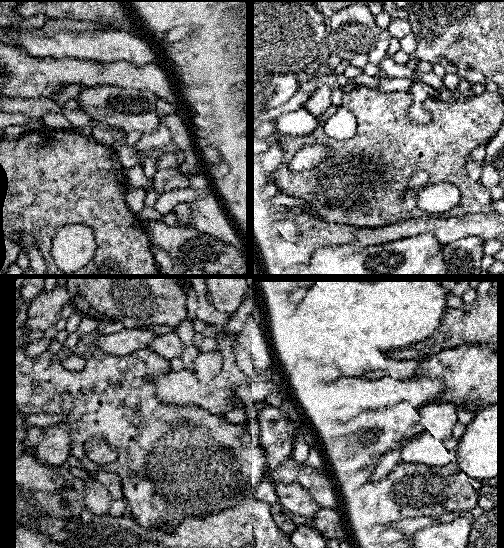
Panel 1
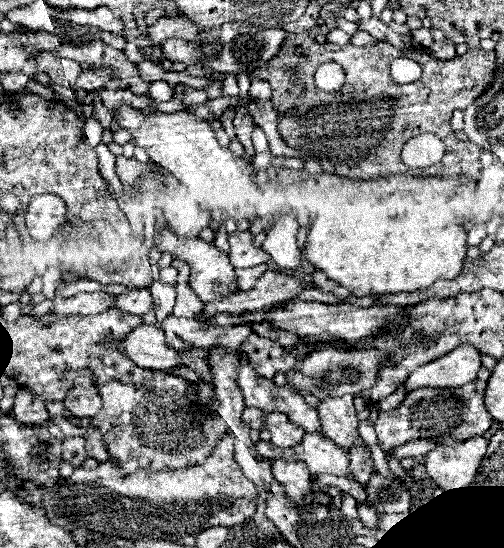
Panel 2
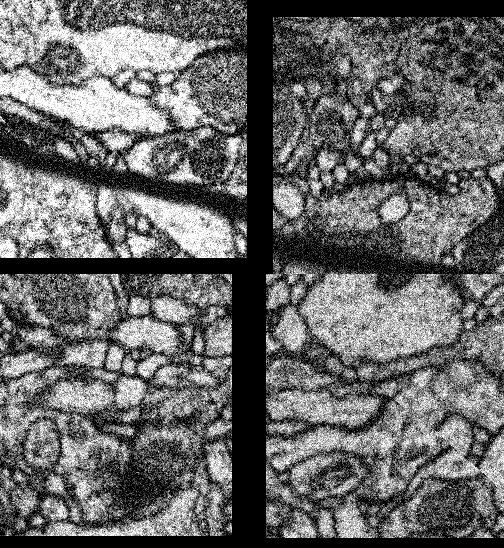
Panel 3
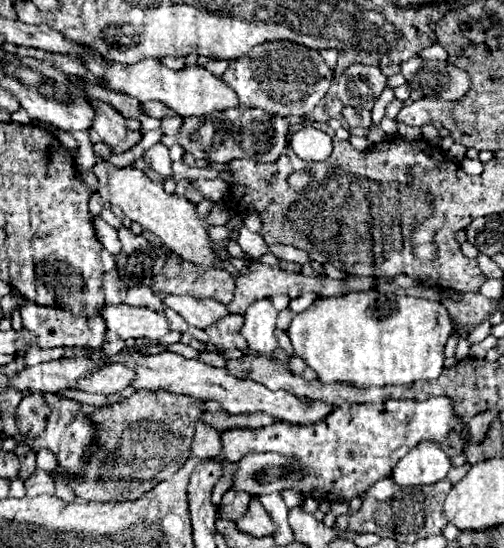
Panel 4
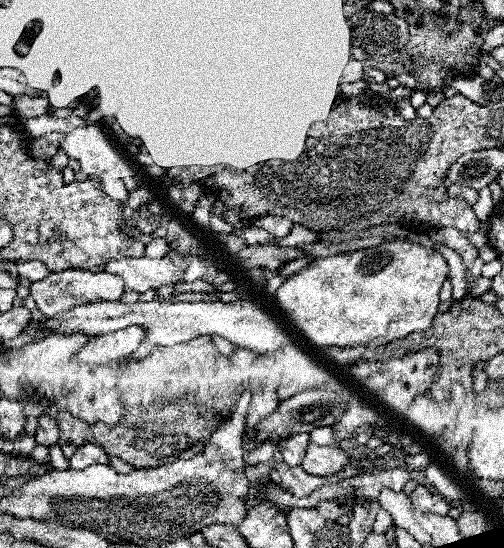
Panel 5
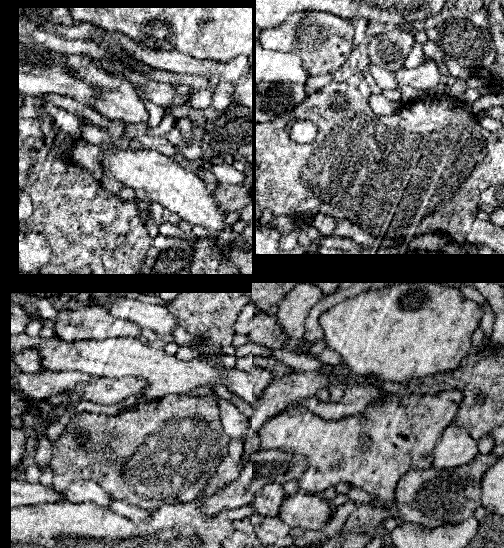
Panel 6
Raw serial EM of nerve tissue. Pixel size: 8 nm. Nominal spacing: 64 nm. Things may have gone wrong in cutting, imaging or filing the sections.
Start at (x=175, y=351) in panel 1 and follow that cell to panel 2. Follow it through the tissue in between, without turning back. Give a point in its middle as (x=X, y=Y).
(x=138, y=302)

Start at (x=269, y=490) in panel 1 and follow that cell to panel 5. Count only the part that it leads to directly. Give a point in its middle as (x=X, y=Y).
(x=295, y=447)

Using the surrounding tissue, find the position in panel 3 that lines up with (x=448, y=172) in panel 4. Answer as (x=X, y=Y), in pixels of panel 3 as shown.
(x=429, y=197)

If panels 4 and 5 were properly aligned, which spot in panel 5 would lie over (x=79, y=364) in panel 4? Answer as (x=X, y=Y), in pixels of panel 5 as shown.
(x=97, y=327)

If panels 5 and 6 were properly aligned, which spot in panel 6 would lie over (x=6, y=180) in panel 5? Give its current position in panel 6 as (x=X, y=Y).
(x=78, y=196)

